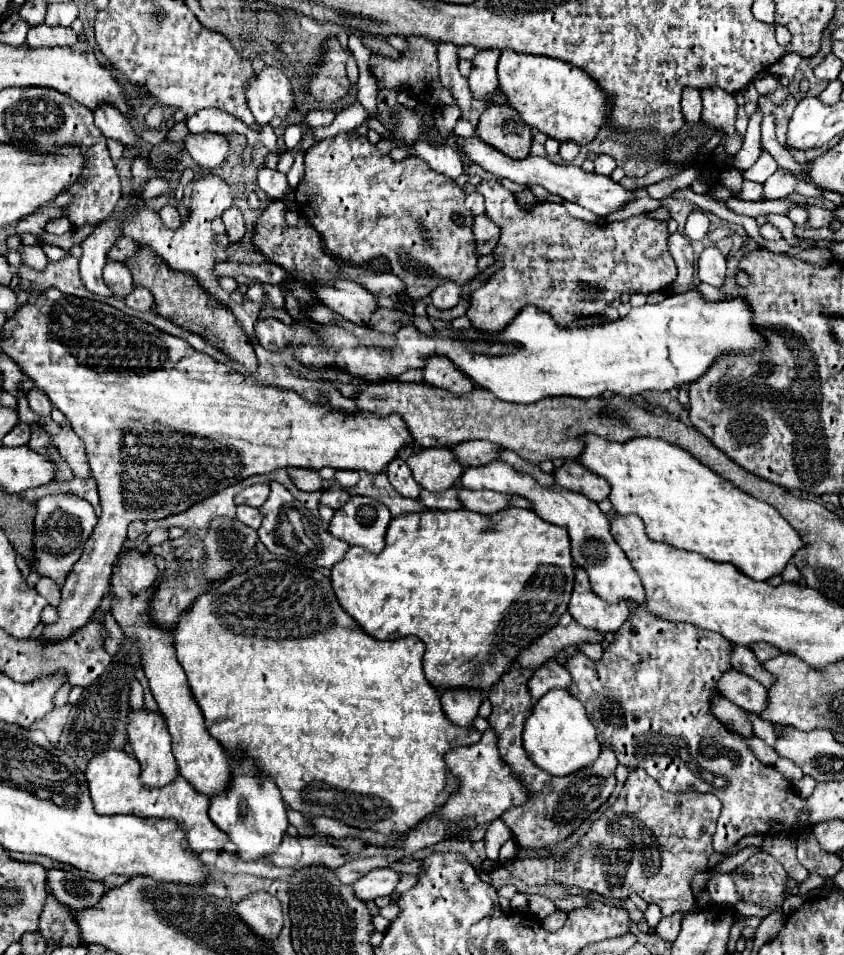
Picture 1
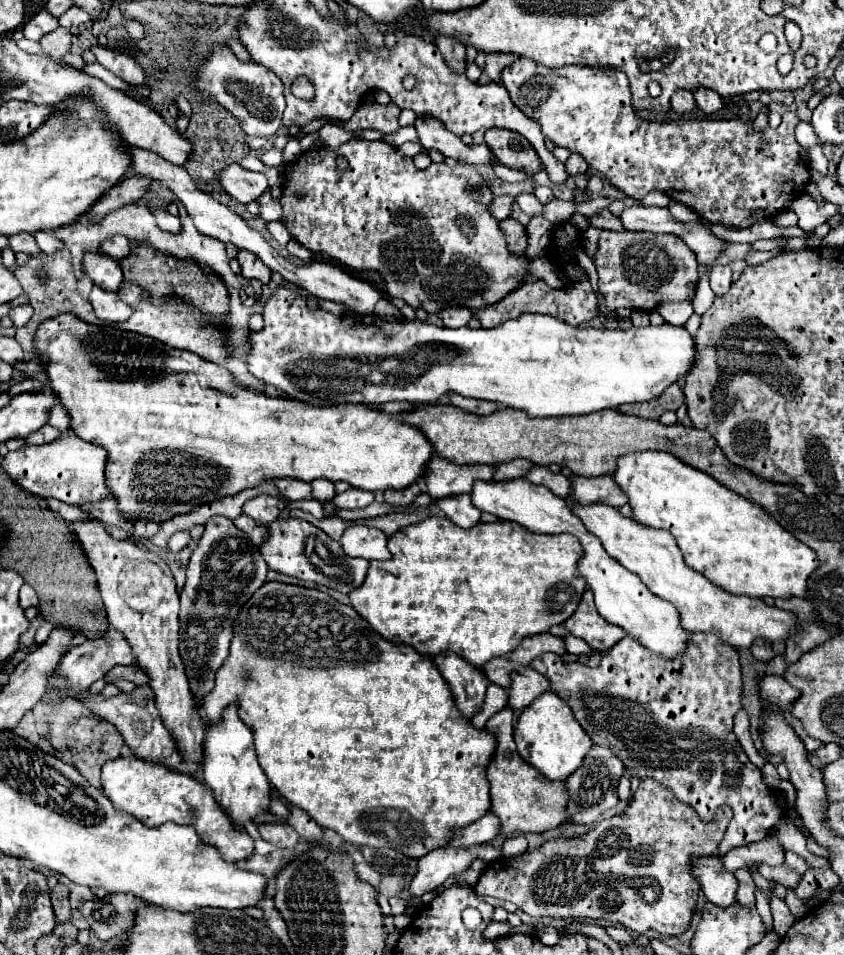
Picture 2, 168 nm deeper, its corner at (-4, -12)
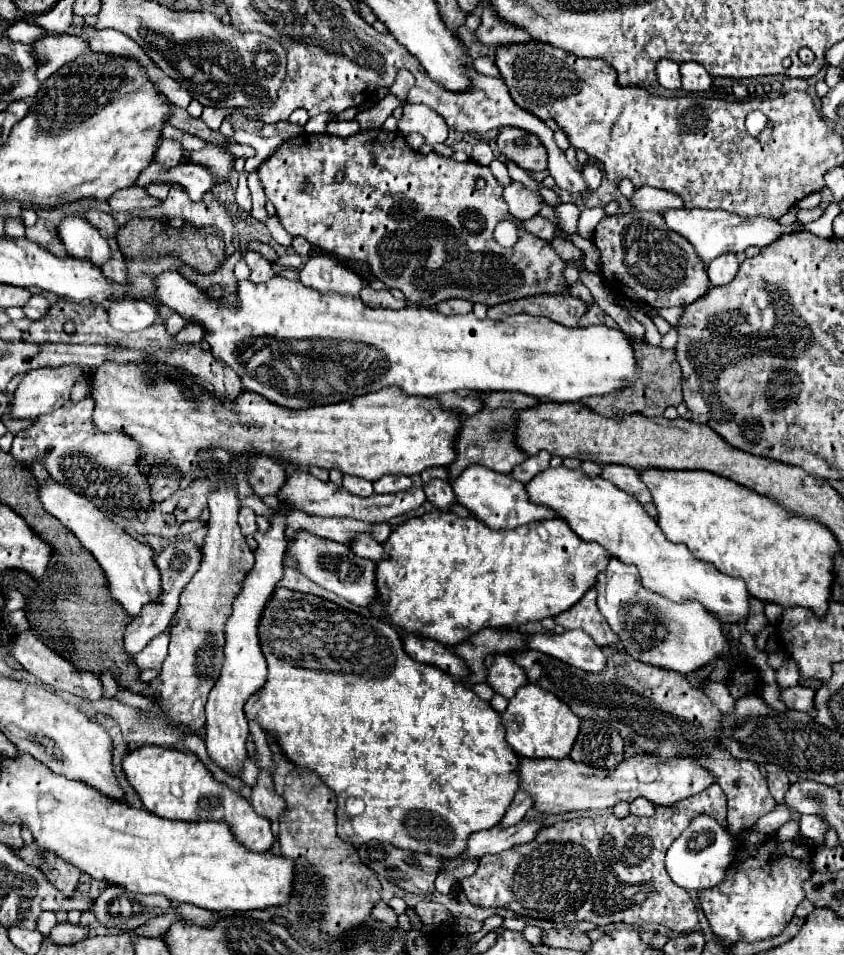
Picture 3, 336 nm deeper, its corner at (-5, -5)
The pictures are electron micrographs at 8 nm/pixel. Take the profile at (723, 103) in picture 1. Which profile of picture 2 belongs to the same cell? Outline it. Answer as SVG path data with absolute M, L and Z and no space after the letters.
M695 88L695 102L697 106L705 112L705 114L715 114L715 112L721 112L725 108L723 104L723 98L711 90L711 88Z

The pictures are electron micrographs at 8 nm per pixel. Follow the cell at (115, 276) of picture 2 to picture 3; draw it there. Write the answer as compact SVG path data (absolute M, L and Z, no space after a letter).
M78 215L64 217L58 225L58 235L66 245L68 255L78 259L90 259L98 267L104 261L108 261L112 253L108 241L84 217L78 217Z

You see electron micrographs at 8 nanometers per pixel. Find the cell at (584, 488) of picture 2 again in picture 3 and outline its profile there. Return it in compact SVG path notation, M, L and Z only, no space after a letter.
M608 465L608 467L602 469L602 477L610 479L620 489L632 493L642 505L652 503L652 495L648 493L648 487L640 481L640 471L638 469L622 467L622 465Z

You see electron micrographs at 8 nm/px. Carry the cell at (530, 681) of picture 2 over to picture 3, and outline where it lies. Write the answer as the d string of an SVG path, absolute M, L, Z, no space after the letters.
M490 655L484 663L488 669L488 685L506 699L510 699L520 685L528 683L524 669L520 669L520 665L516 665L508 655Z

